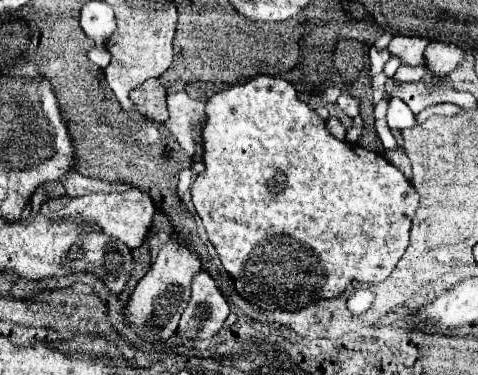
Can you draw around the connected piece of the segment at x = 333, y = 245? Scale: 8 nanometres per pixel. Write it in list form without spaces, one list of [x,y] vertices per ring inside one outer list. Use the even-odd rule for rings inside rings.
[[[255,76],[247,80],[245,84],[233,84],[225,90],[215,92],[205,102],[205,126],[203,126],[203,164],[205,172],[199,174],[191,186],[193,206],[207,230],[207,236],[211,244],[215,246],[223,268],[233,278],[235,290],[241,298],[245,298],[249,304],[253,304],[259,310],[273,312],[273,310],[299,310],[305,306],[315,304],[323,298],[337,298],[343,292],[347,292],[351,286],[357,284],[379,284],[385,278],[389,278],[391,270],[403,256],[407,244],[409,244],[409,226],[411,218],[419,206],[419,196],[411,182],[403,176],[401,170],[397,170],[393,164],[389,164],[381,154],[375,154],[371,150],[365,150],[357,144],[345,144],[337,138],[333,138],[323,118],[309,108],[305,102],[299,100],[295,88],[277,76]]]

